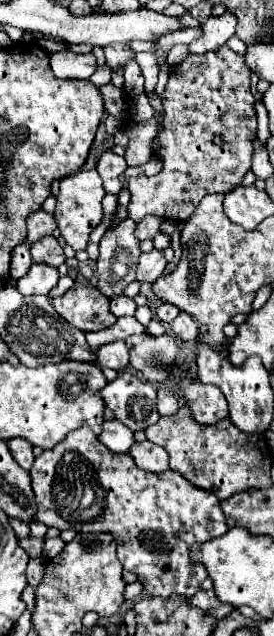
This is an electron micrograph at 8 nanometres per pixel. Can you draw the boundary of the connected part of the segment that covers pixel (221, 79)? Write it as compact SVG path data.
M227 45L205 55L187 55L187 59L173 67L169 73L169 83L165 87L167 101L163 103L165 121L159 131L159 145L155 155L163 161L163 171L153 177L131 177L127 181L131 191L129 201L129 219L139 223L147 215L157 215L169 221L185 221L199 201L209 193L227 195L241 185L245 173L251 169L253 157L253 139L257 135L257 117L255 117L255 97L249 89L251 71L243 65L243 55L233 53Z

